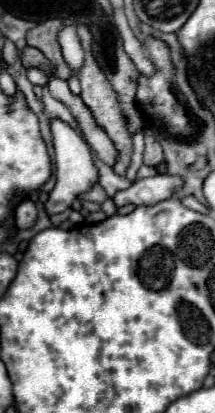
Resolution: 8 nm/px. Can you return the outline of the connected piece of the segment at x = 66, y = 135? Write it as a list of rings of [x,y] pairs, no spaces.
[[[50,119],[50,131],[52,131],[52,143],[54,143],[54,159],[56,159],[56,187],[52,189],[48,203],[46,203],[46,211],[48,215],[54,213],[62,213],[66,209],[70,209],[72,201],[90,191],[92,185],[98,183],[98,169],[96,163],[92,159],[92,149],[90,145],[84,141],[84,137],[70,127],[68,123],[60,121],[60,119]]]

